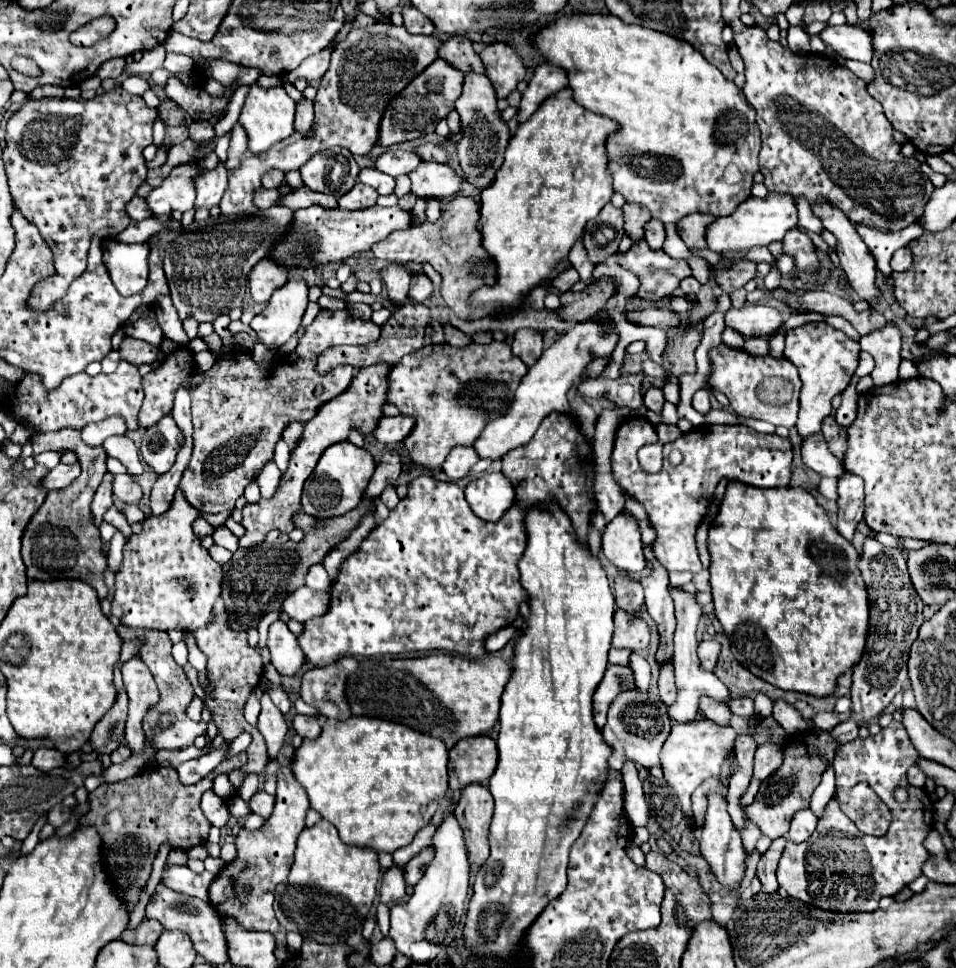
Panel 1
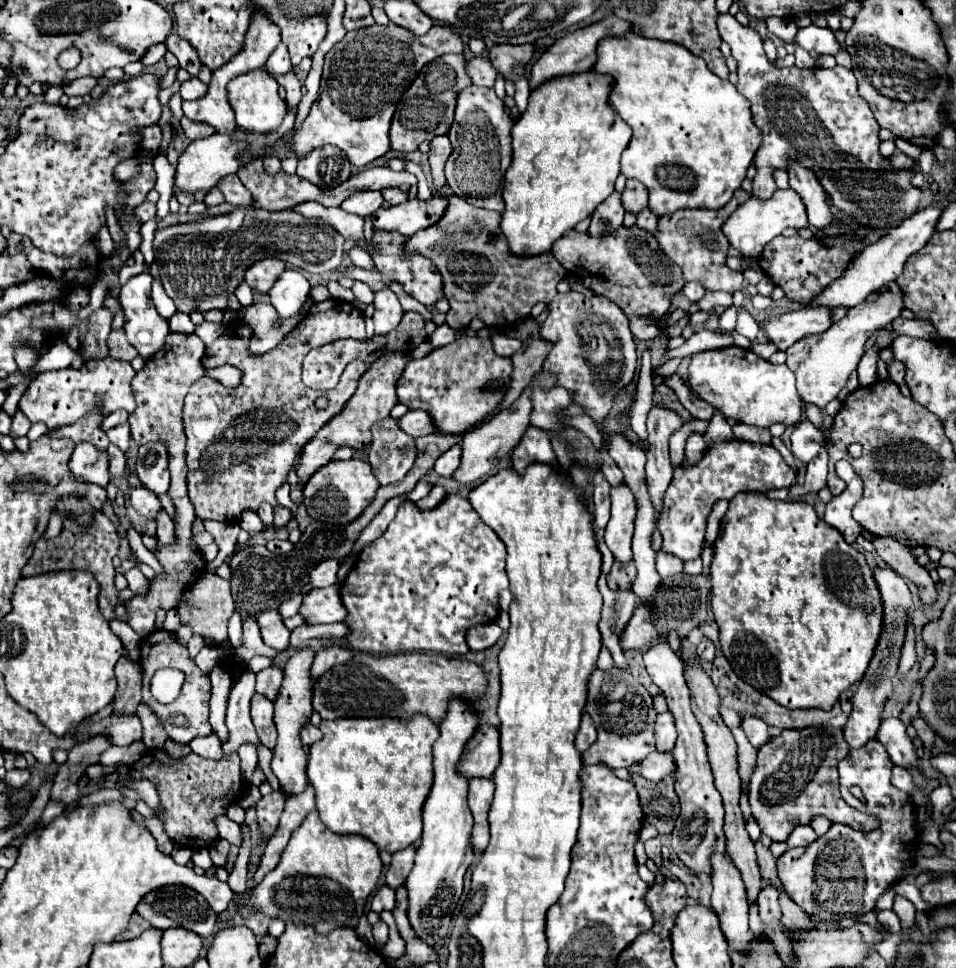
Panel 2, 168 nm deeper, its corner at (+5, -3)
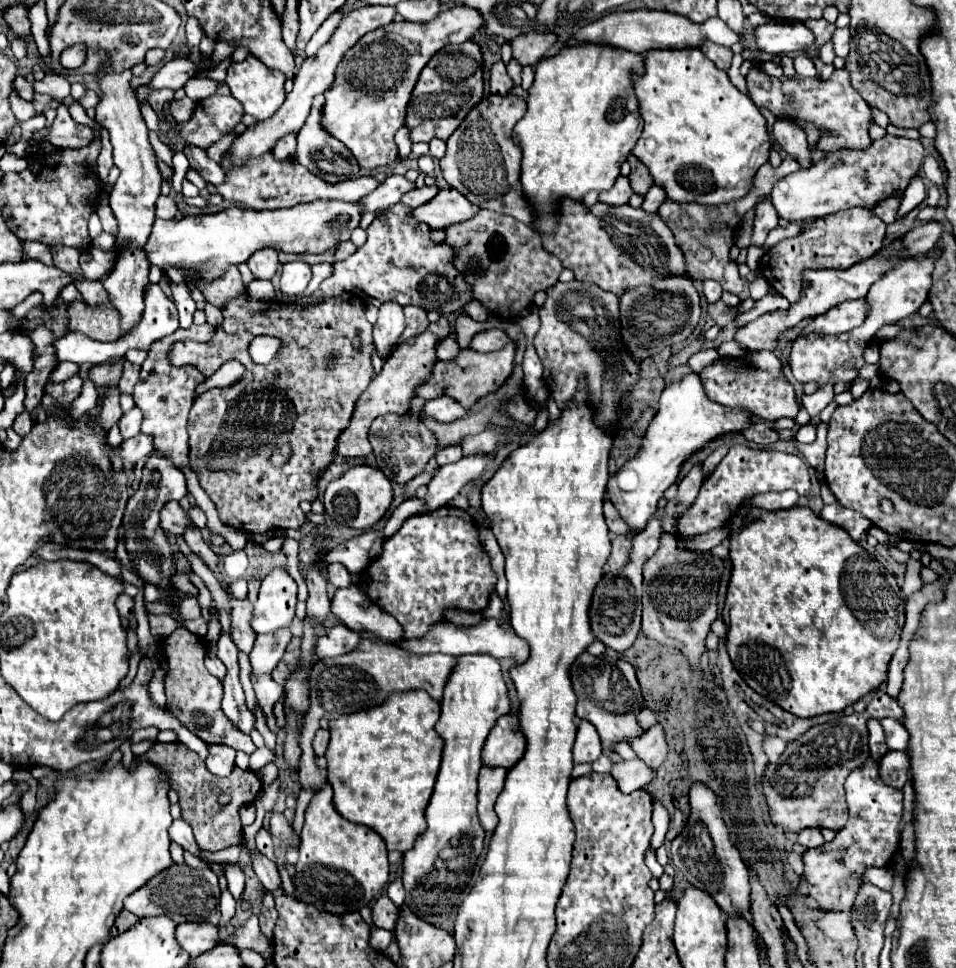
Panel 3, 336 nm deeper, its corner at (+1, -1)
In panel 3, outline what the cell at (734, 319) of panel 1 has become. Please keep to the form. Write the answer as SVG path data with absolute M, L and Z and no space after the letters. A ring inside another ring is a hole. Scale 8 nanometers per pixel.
M850 300L846 304L838 304L838 308L830 308L830 312L812 318L812 324L806 326L800 336L810 332L814 334L838 334L848 332L862 324L862 316L866 316L866 302L864 300Z

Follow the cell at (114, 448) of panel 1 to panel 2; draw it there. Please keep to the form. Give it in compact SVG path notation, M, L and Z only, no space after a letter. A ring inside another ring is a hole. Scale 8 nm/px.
M128 422L110 428L106 434L112 444L116 444L122 452L128 452L128 446L130 446L130 424Z

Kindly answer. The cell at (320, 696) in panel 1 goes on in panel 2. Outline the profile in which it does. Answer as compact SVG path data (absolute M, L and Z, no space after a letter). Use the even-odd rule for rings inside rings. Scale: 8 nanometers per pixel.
M324 646L318 650L314 664L312 664L312 680L322 676L326 670L330 670L336 664L348 662L352 658L352 650L344 646Z

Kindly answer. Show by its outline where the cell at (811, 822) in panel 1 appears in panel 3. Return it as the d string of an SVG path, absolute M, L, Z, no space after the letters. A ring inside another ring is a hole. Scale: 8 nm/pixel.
M804 828L800 834L798 834L798 844L806 846L806 848L818 848L824 844L824 838L820 834L818 828Z

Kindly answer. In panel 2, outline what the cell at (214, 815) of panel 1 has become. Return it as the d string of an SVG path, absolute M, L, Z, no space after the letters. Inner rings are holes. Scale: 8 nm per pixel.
M220 816L216 822L218 822L216 826L218 826L218 832L220 832L220 838L224 838L232 846L240 848L242 846L242 830L240 830L240 826L236 822L232 822L230 818L226 818L226 816Z

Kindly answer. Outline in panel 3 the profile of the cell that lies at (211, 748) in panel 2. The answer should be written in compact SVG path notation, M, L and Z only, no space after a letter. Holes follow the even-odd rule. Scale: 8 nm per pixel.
M212 744L212 746L208 746L206 768L210 768L210 772L216 776L228 776L234 768L234 756L236 756L234 748Z

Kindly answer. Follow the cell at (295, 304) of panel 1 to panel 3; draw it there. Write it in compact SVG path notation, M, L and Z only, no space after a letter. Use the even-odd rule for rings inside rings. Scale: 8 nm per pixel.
M300 260L288 262L282 266L280 290L288 296L300 296L300 294L304 294L310 278L312 278L312 272L306 262L300 262Z

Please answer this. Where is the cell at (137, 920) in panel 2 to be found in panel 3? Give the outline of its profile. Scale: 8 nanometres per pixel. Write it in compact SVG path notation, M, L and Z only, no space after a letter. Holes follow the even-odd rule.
M124 910L124 912L118 916L118 920L114 922L114 928L112 928L112 936L118 936L118 934L122 934L122 932L130 930L130 928L132 928L136 922L140 922L140 918L138 918L136 914L132 914L132 912Z

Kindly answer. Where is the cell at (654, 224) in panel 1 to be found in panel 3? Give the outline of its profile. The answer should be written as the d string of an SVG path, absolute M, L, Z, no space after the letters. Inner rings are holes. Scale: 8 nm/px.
M652 186L652 188L650 188L650 192L644 196L642 210L644 210L644 212L648 212L648 214L656 214L664 198L666 198L666 194L662 192L662 188L658 188L658 186Z

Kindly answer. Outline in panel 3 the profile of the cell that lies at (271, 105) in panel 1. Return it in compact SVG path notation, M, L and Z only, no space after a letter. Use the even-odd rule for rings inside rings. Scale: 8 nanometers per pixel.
M248 56L244 62L236 62L228 68L226 84L232 96L244 106L244 112L256 120L266 120L272 116L286 98L284 92L286 76L266 68L254 56Z

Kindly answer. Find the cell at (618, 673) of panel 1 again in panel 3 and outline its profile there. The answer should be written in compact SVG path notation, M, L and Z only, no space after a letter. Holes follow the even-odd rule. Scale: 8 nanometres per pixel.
M588 720L578 722L578 734L574 744L574 762L594 762L602 754L600 750L600 736L596 728Z

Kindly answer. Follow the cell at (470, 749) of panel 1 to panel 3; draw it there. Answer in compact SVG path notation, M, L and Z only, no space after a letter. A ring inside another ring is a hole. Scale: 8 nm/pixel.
M512 714L502 716L490 730L486 744L482 748L484 766L502 766L512 768L526 748L526 740L518 732L518 718Z

